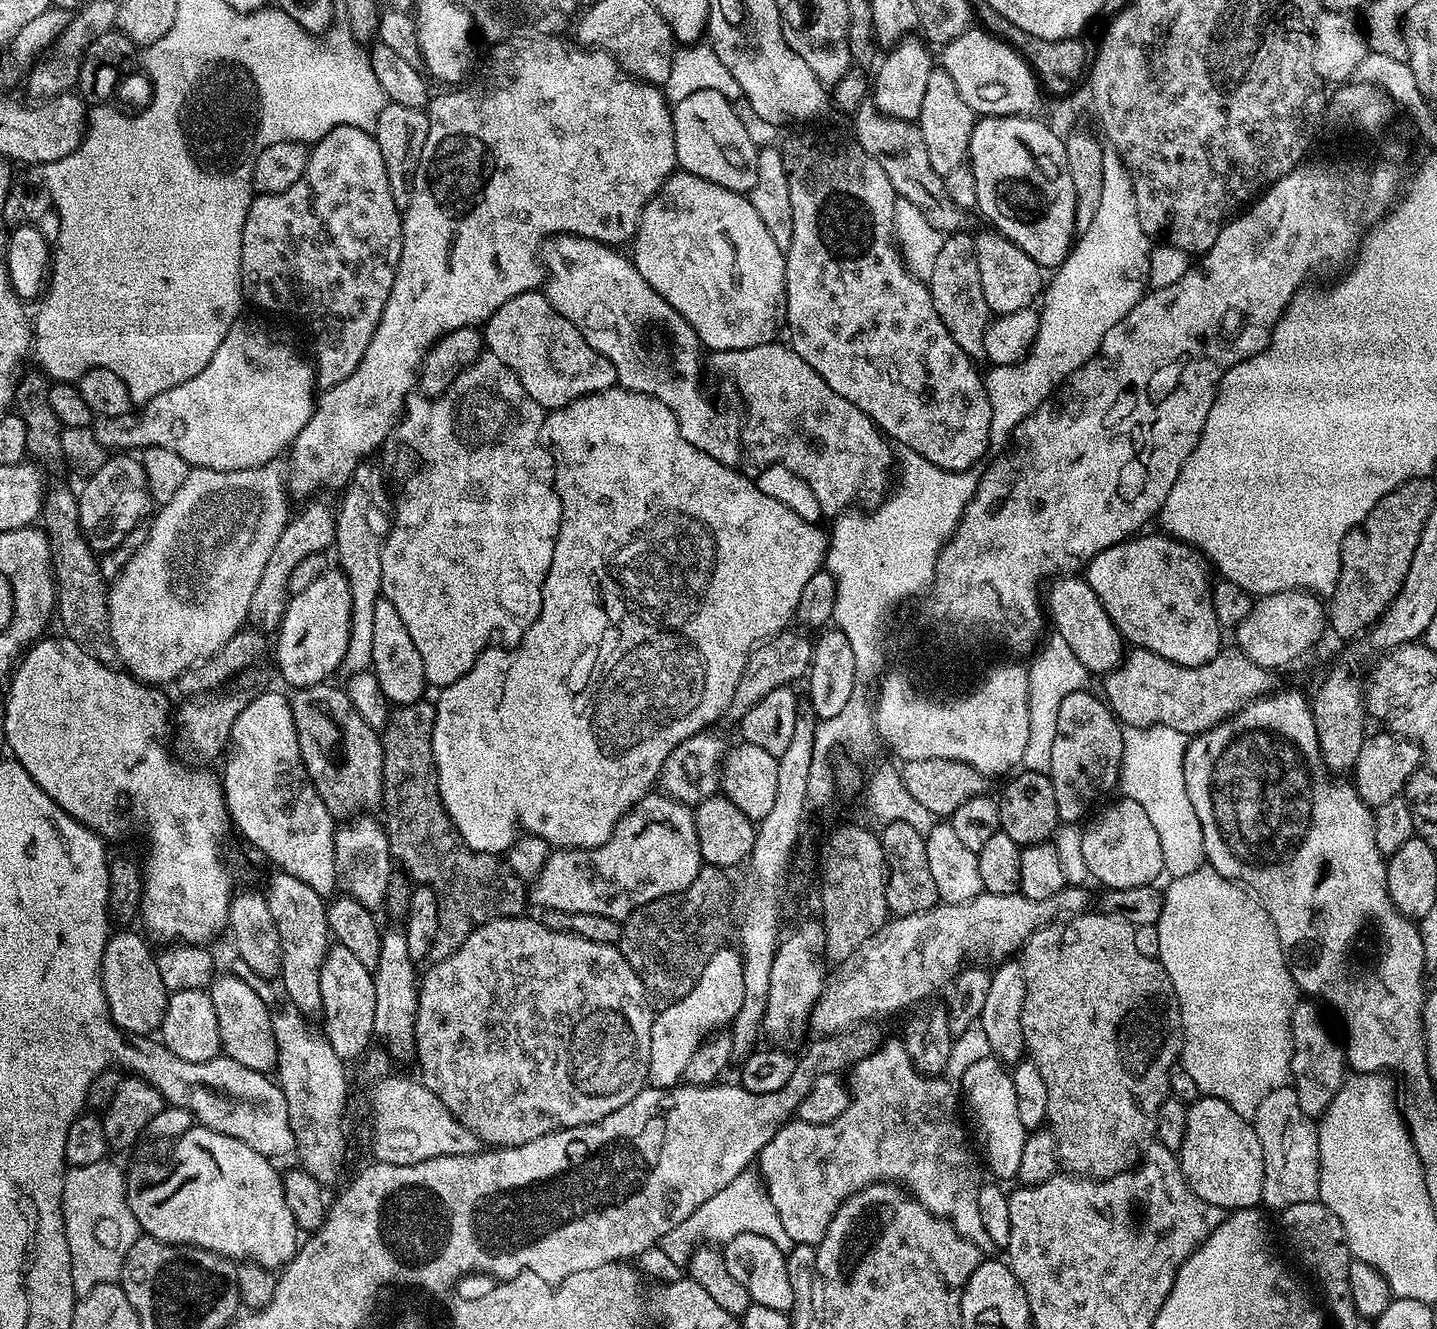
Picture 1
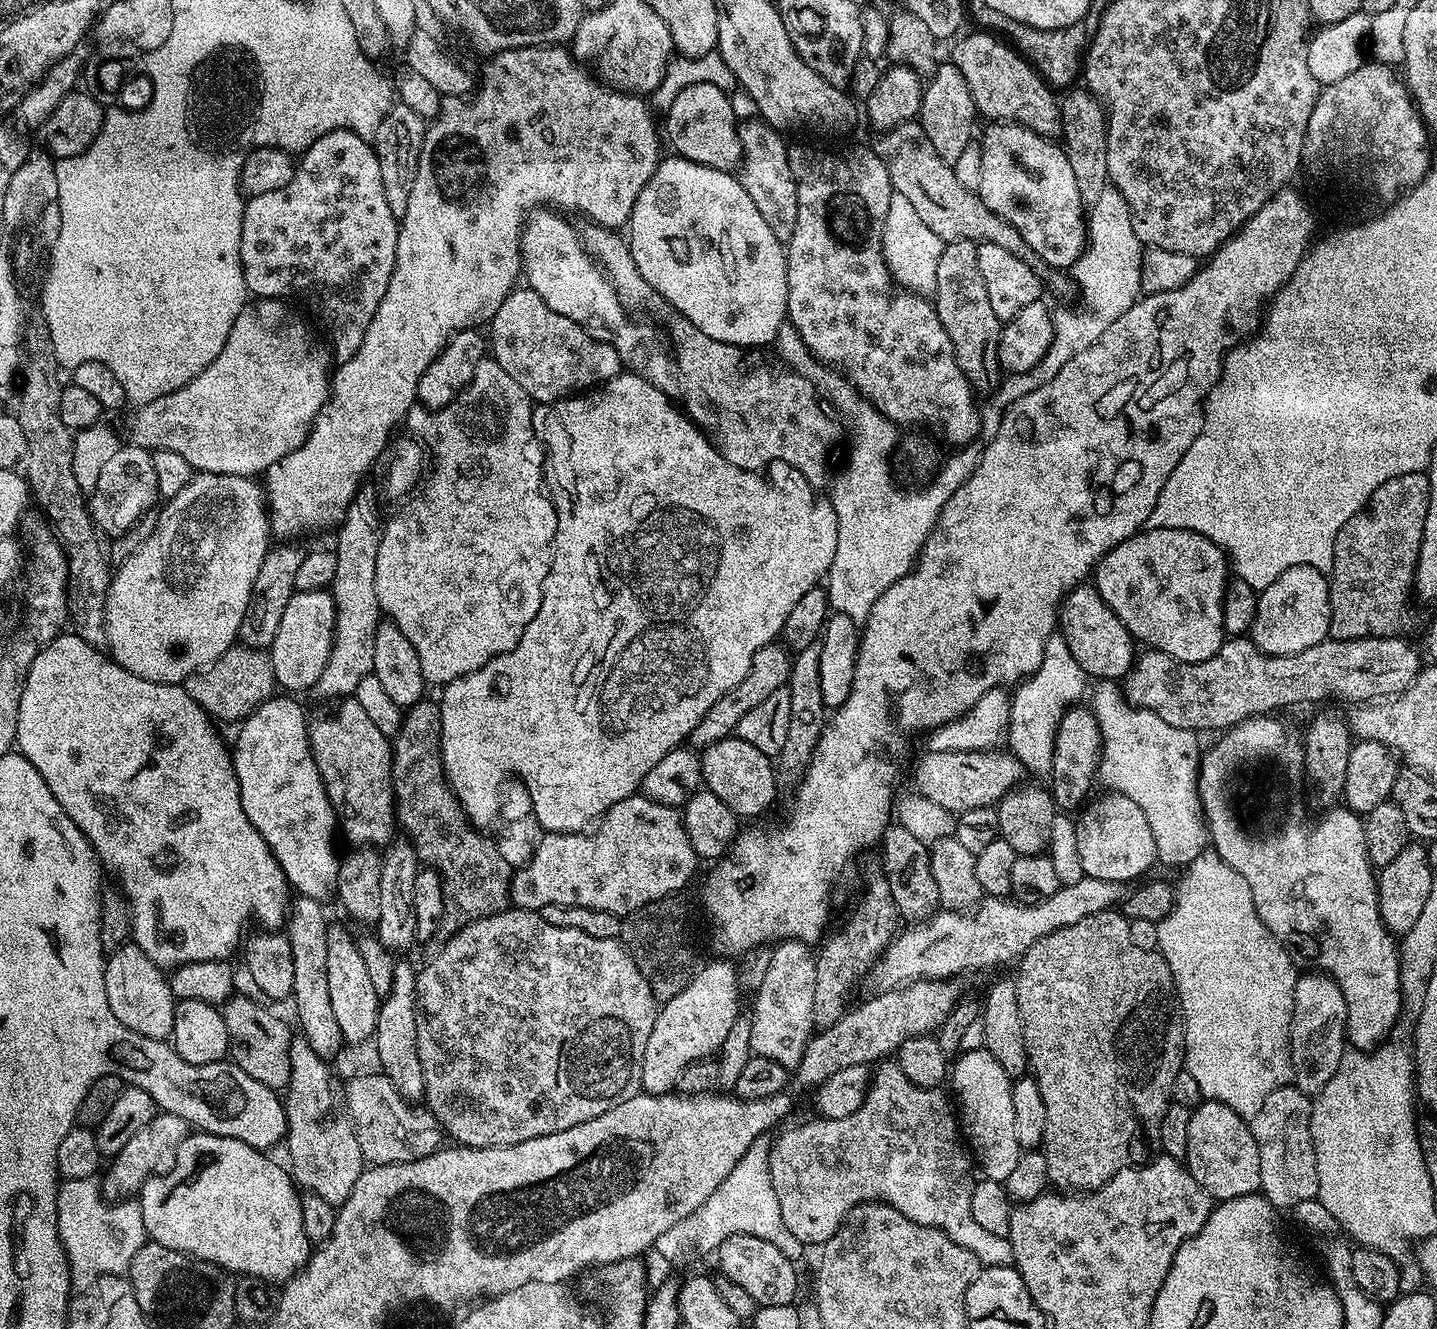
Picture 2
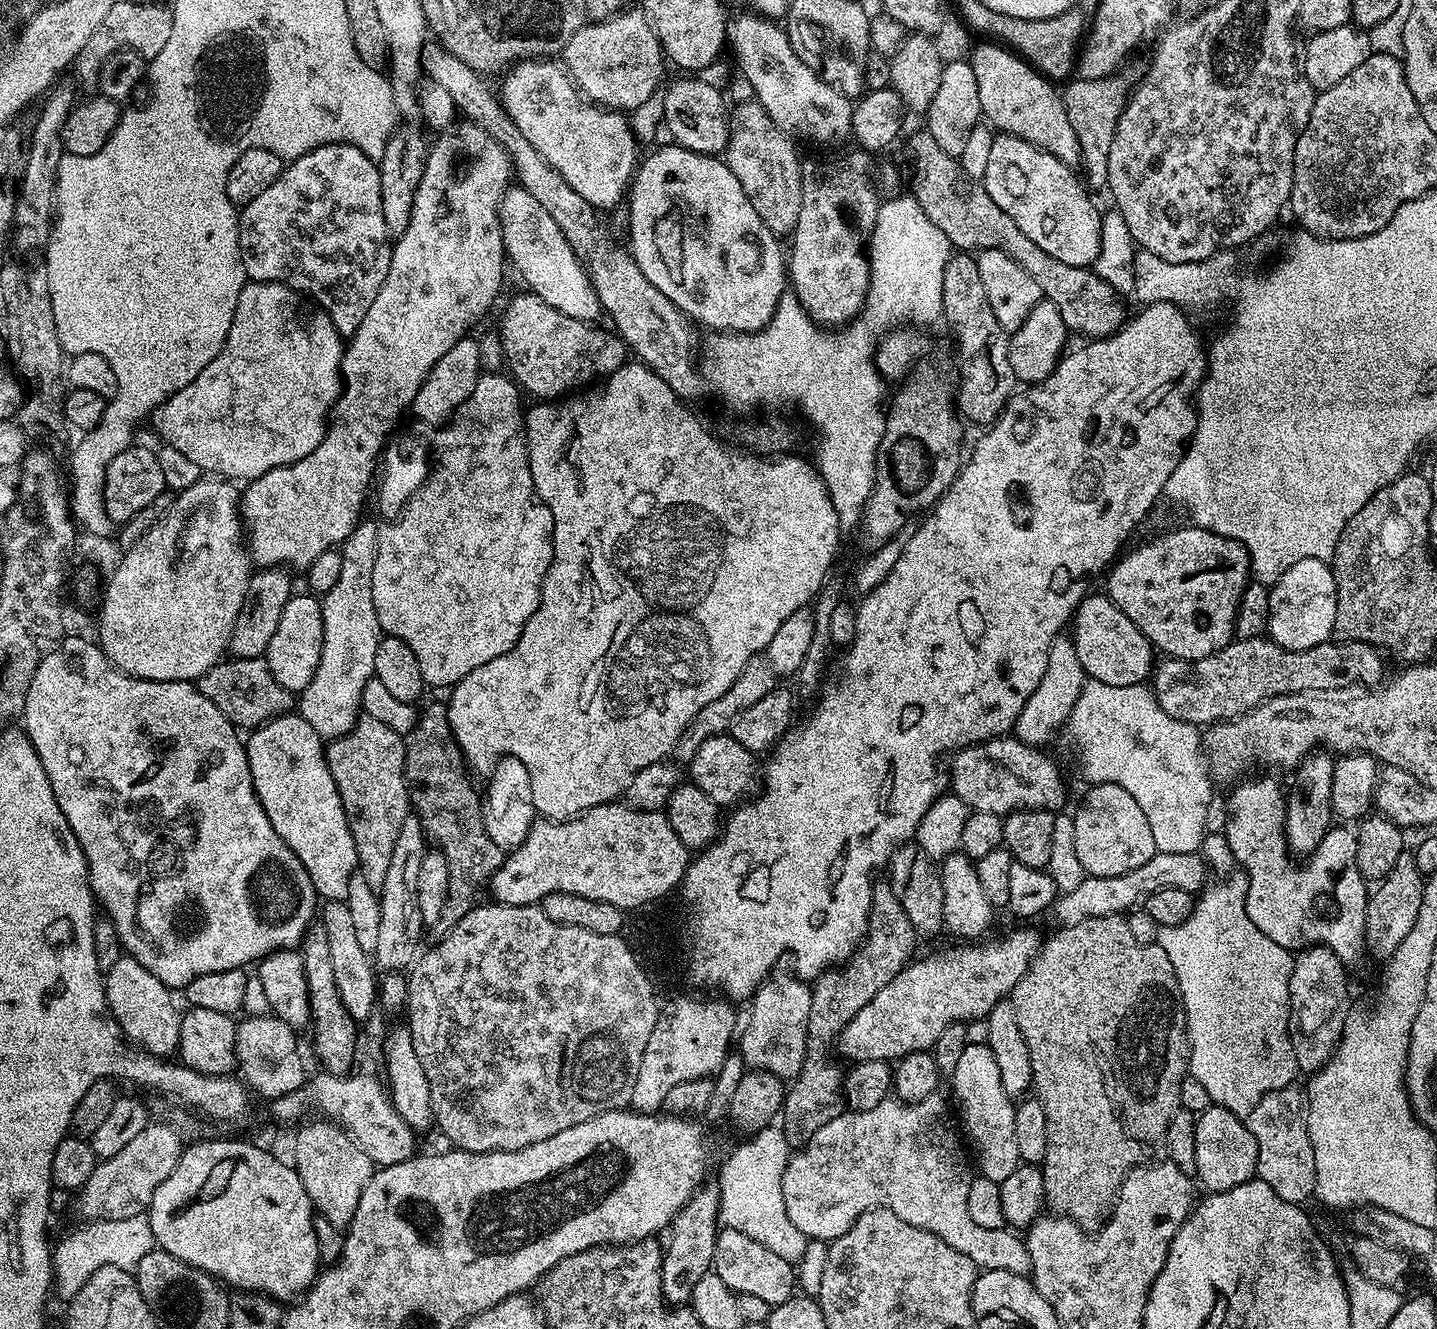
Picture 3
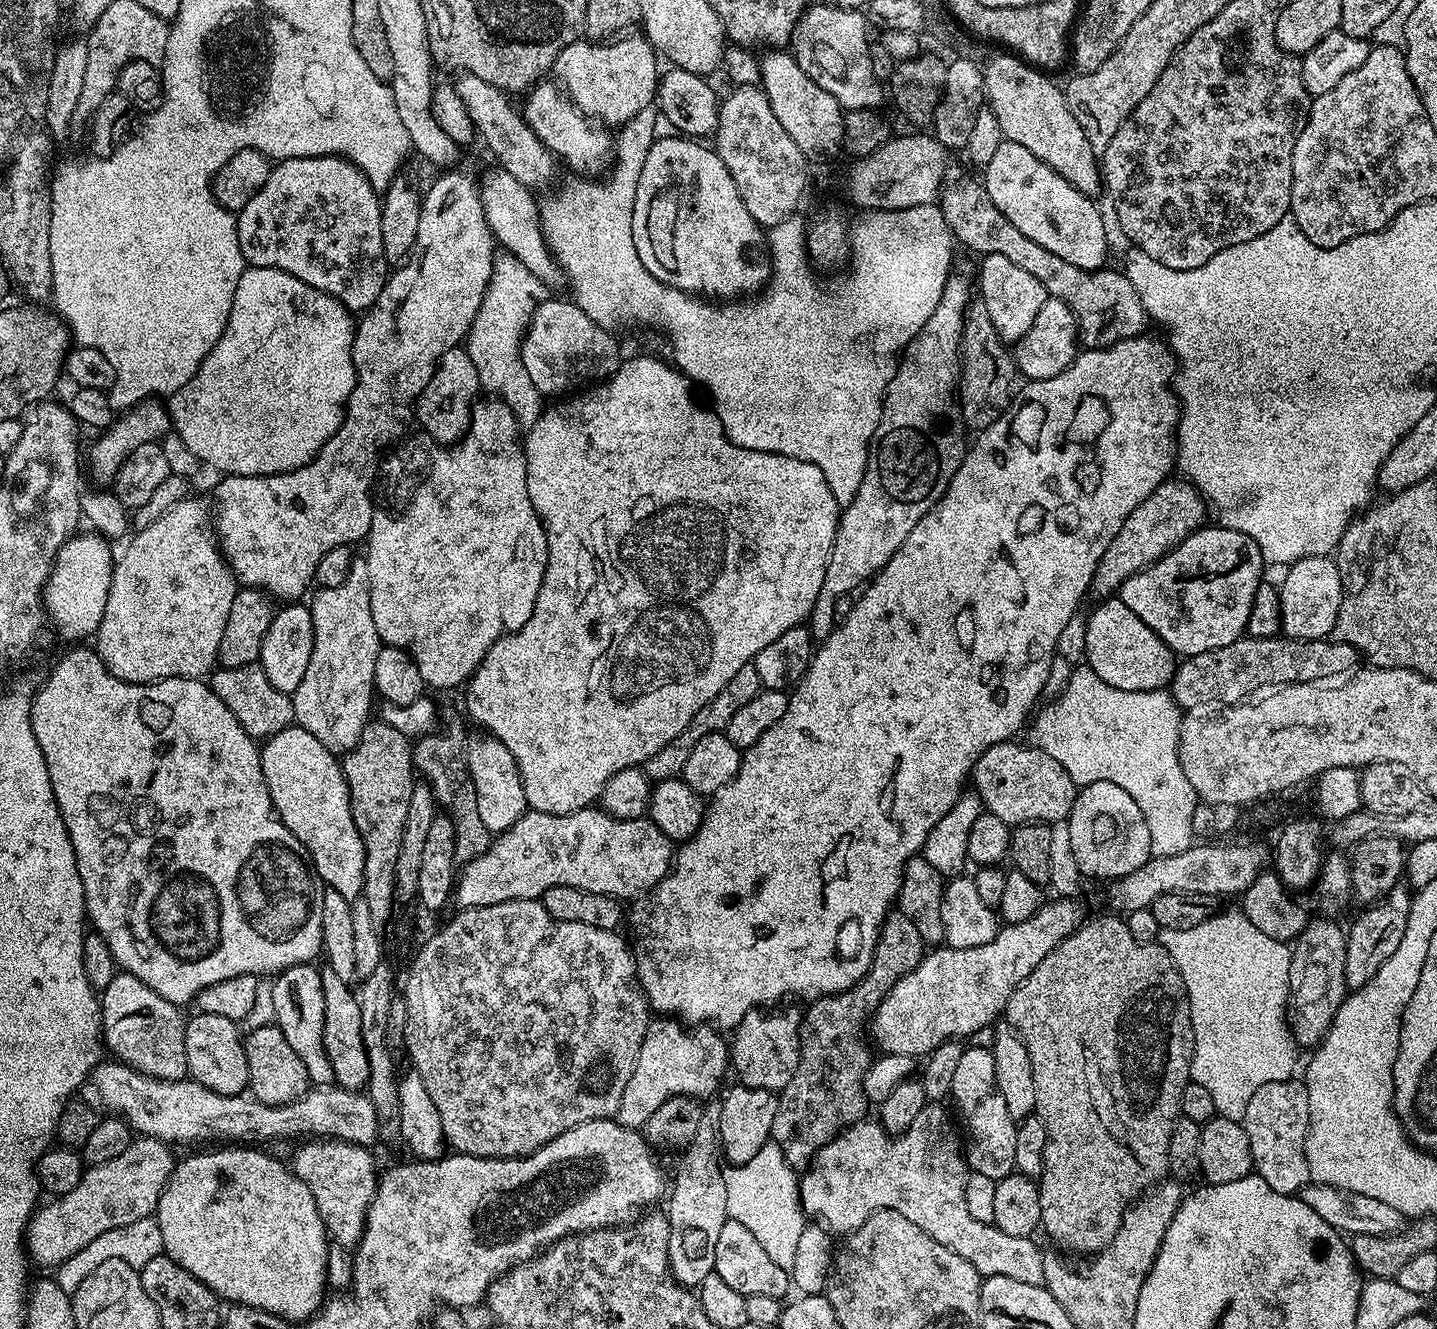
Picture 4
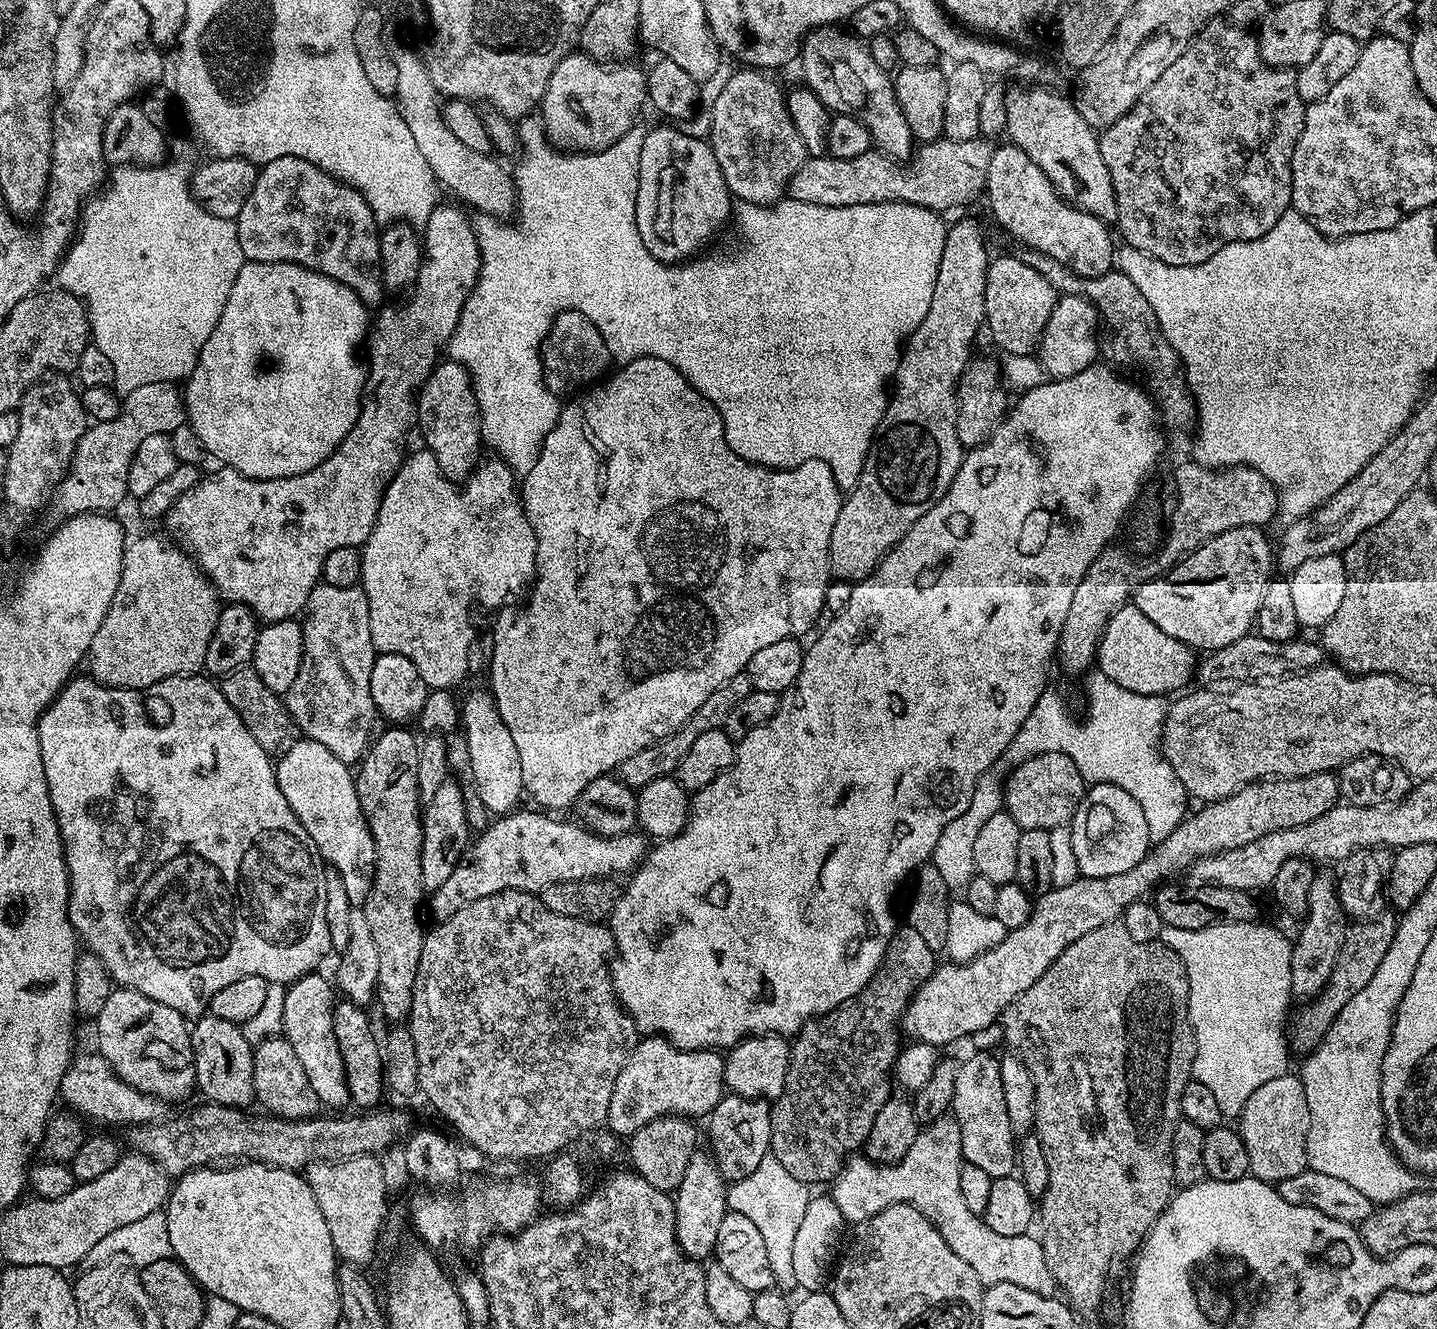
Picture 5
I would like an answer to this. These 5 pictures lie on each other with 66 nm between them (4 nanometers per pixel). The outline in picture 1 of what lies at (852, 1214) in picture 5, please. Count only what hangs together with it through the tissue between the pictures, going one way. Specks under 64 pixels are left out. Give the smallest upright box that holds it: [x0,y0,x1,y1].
[758,1039,994,1253]

